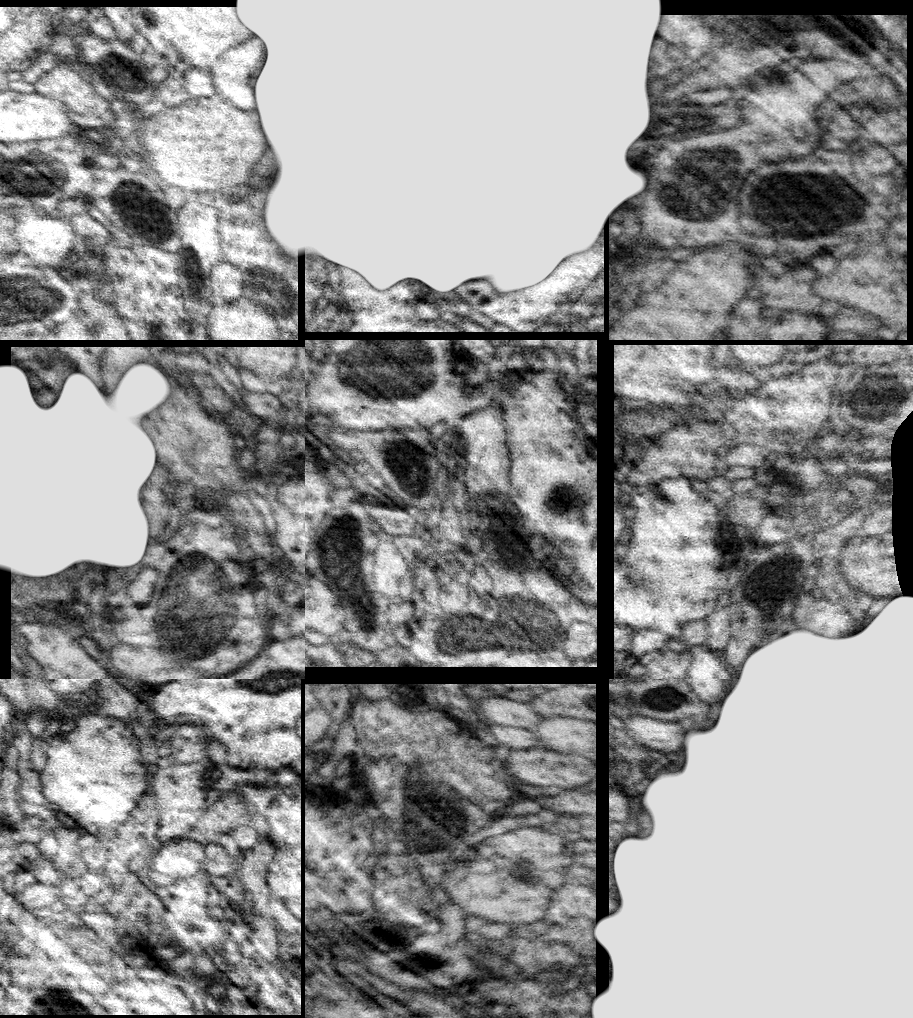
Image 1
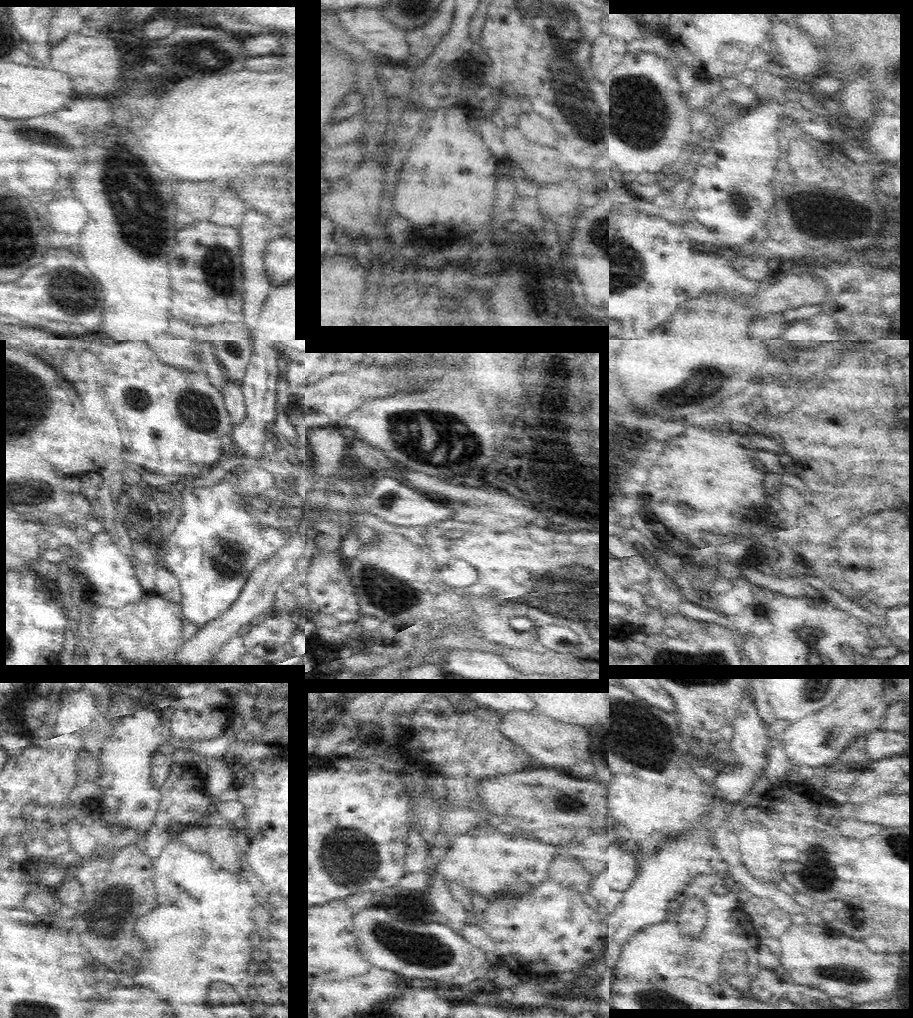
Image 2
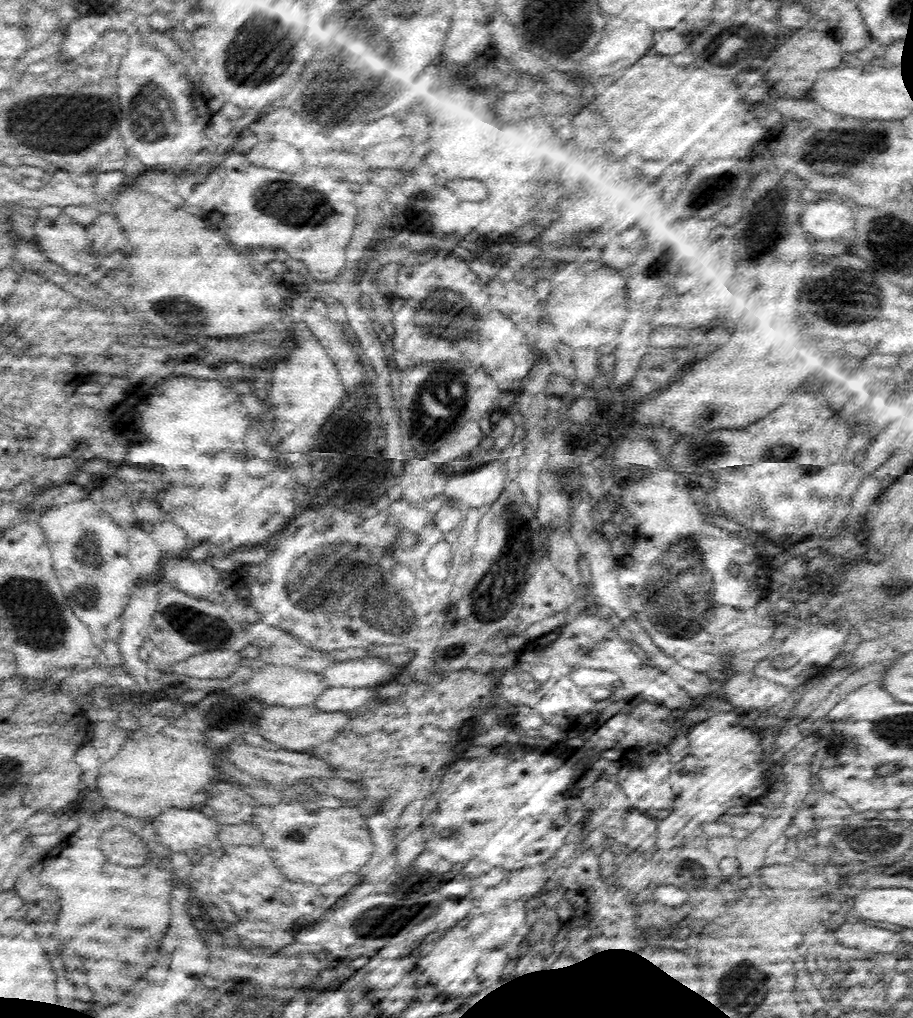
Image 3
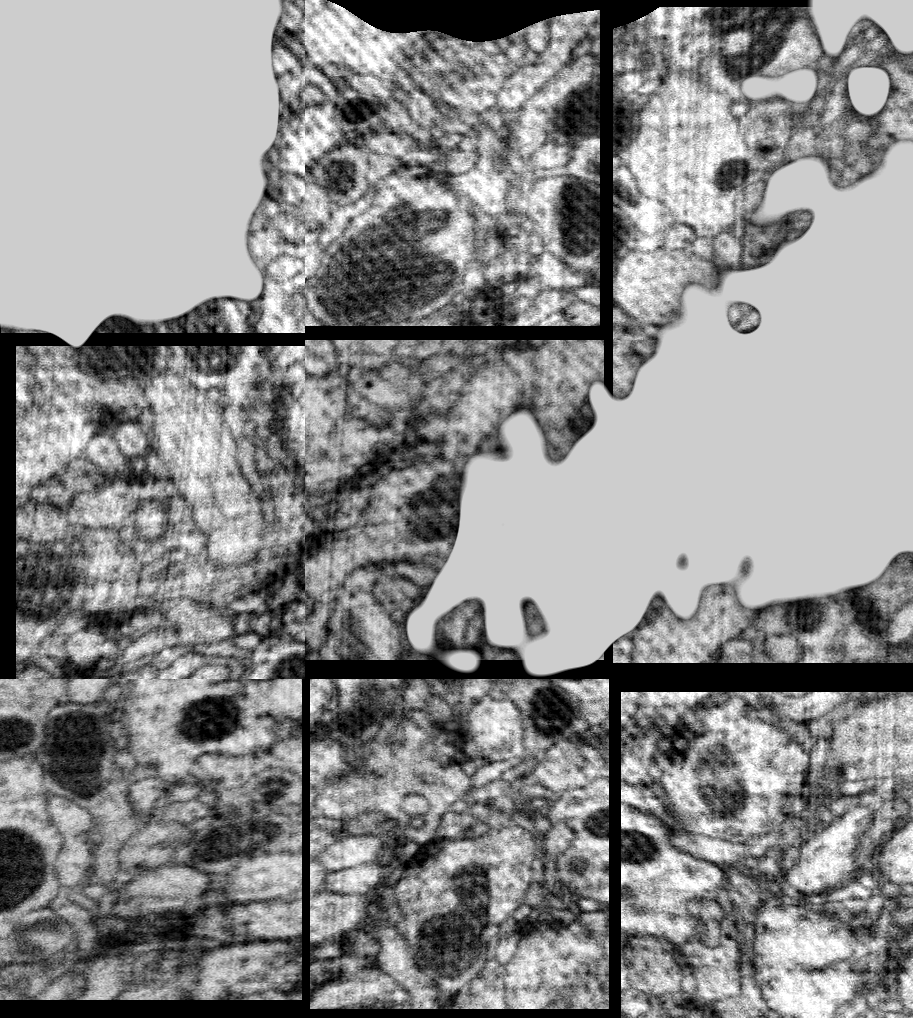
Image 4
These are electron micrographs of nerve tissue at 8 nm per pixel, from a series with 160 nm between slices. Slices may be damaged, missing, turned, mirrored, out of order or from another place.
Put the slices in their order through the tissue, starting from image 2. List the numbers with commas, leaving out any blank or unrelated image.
2, 3, 1, 4

